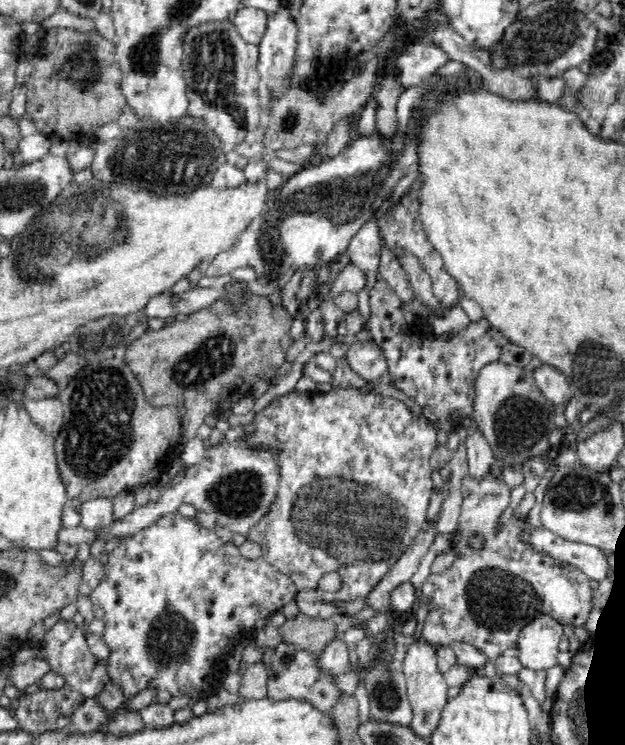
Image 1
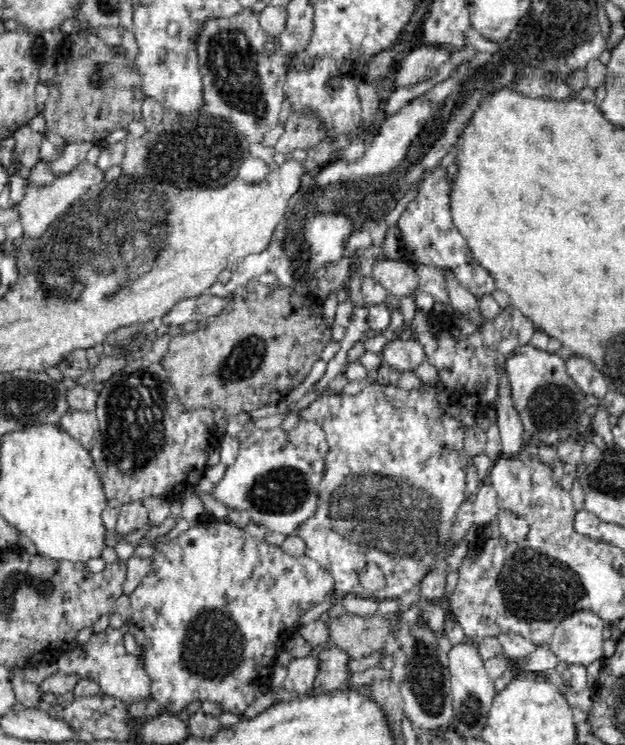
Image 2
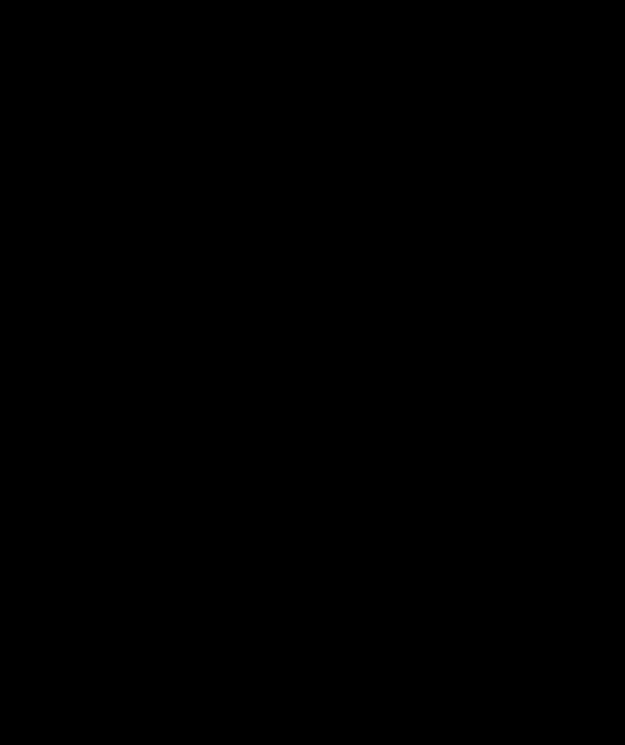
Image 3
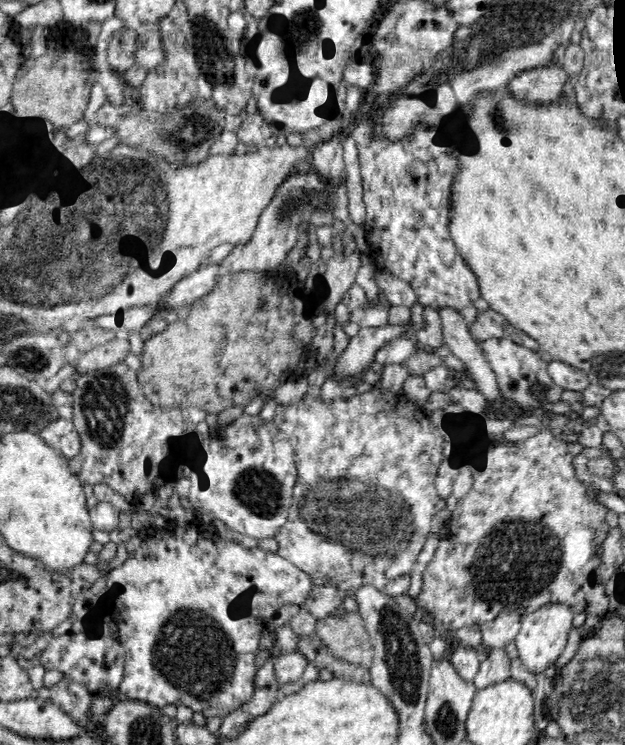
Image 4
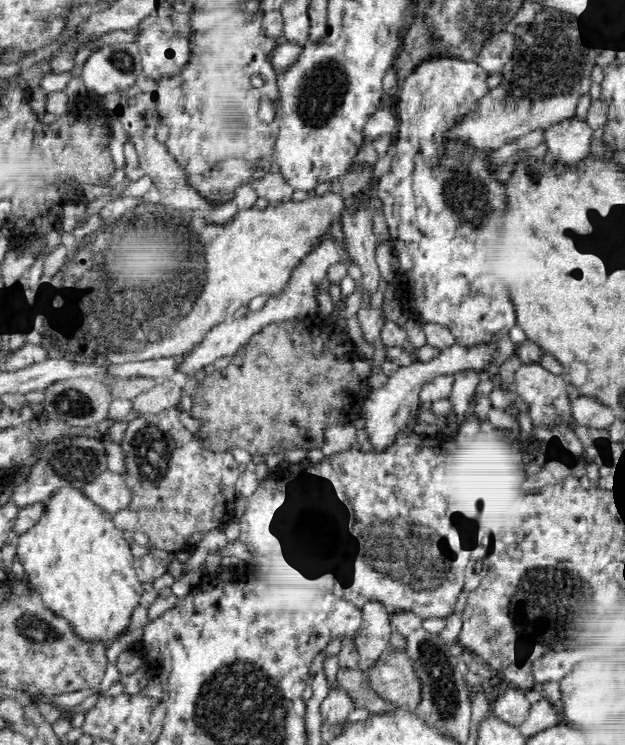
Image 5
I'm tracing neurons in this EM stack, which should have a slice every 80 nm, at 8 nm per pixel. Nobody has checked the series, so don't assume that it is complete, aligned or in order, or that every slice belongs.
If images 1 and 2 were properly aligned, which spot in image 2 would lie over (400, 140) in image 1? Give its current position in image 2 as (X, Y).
(421, 134)

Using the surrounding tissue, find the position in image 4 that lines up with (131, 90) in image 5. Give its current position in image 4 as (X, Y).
(113, 25)

